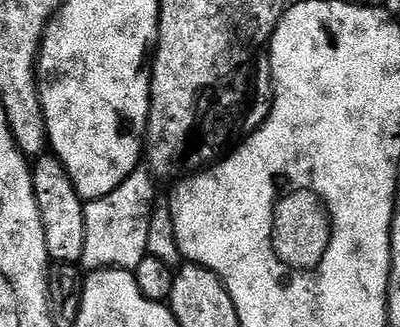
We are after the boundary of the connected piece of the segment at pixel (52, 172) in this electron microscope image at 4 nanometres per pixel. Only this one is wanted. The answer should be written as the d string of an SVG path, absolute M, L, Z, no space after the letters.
M42 157L37 160L33 166L32 174L34 176L34 192L36 193L36 201L42 199L38 204L40 209L40 217L44 225L44 233L46 234L46 248L50 254L51 260L55 264L72 263L77 264L84 253L84 237L86 236L86 209L84 201L78 196L74 183L70 179L70 174L66 172L66 167L56 157Z

